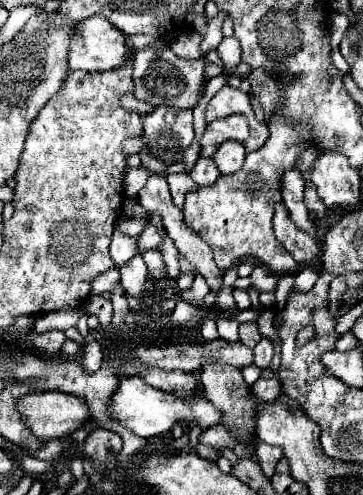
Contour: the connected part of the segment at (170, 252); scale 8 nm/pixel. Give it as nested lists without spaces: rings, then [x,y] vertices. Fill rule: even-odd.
[[[164,237],[164,243],[160,245],[160,253],[164,255],[164,263],[168,269],[168,279],[174,281],[180,275],[180,263],[178,263],[178,251],[174,247],[174,241],[170,237]]]

